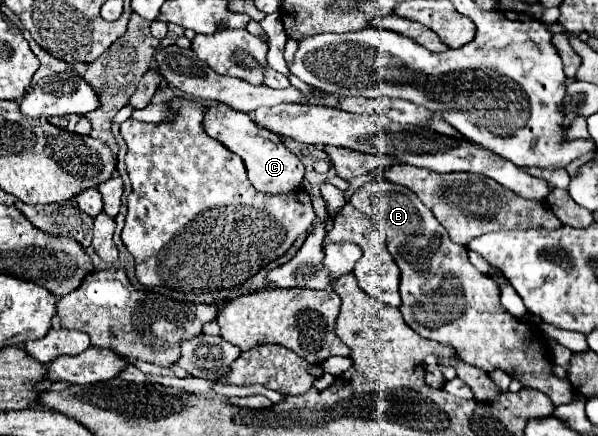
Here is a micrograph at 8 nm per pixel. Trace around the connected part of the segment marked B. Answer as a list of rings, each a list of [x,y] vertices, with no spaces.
[[[372,180],[352,194],[350,204],[386,234],[388,250],[402,272],[400,312],[412,330],[422,338],[452,346],[456,358],[486,372],[502,368],[508,374],[516,374],[524,386],[546,392],[554,406],[572,400],[572,384],[552,374],[548,344],[544,344],[546,340],[542,340],[542,334],[528,322],[512,320],[508,312],[496,308],[500,290],[492,284],[492,278],[470,264],[468,250],[448,238],[446,228],[438,224],[434,214],[412,194],[412,190],[388,180]]]

